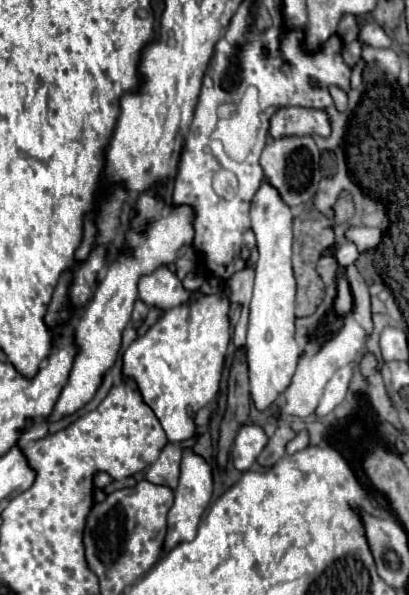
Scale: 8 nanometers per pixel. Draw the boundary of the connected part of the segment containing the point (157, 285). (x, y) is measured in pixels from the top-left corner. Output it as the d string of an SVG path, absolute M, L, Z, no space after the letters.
M165 265L151 275L139 279L139 299L149 307L159 307L163 311L173 309L189 299L189 293L183 289L181 281Z

